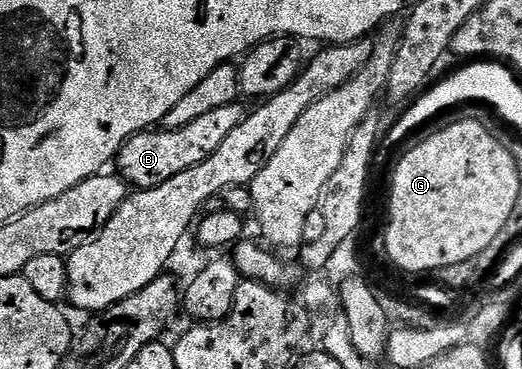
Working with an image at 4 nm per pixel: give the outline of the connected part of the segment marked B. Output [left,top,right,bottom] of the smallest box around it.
[116,102,247,190]

